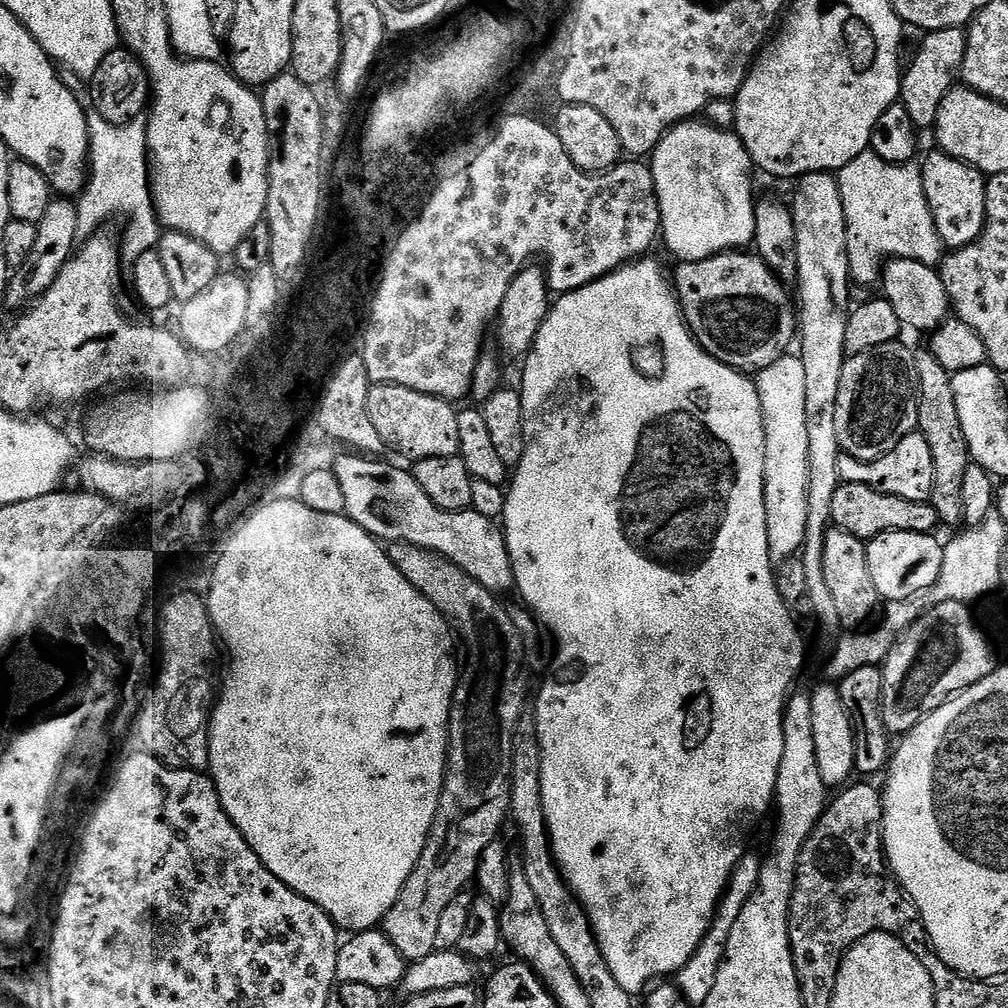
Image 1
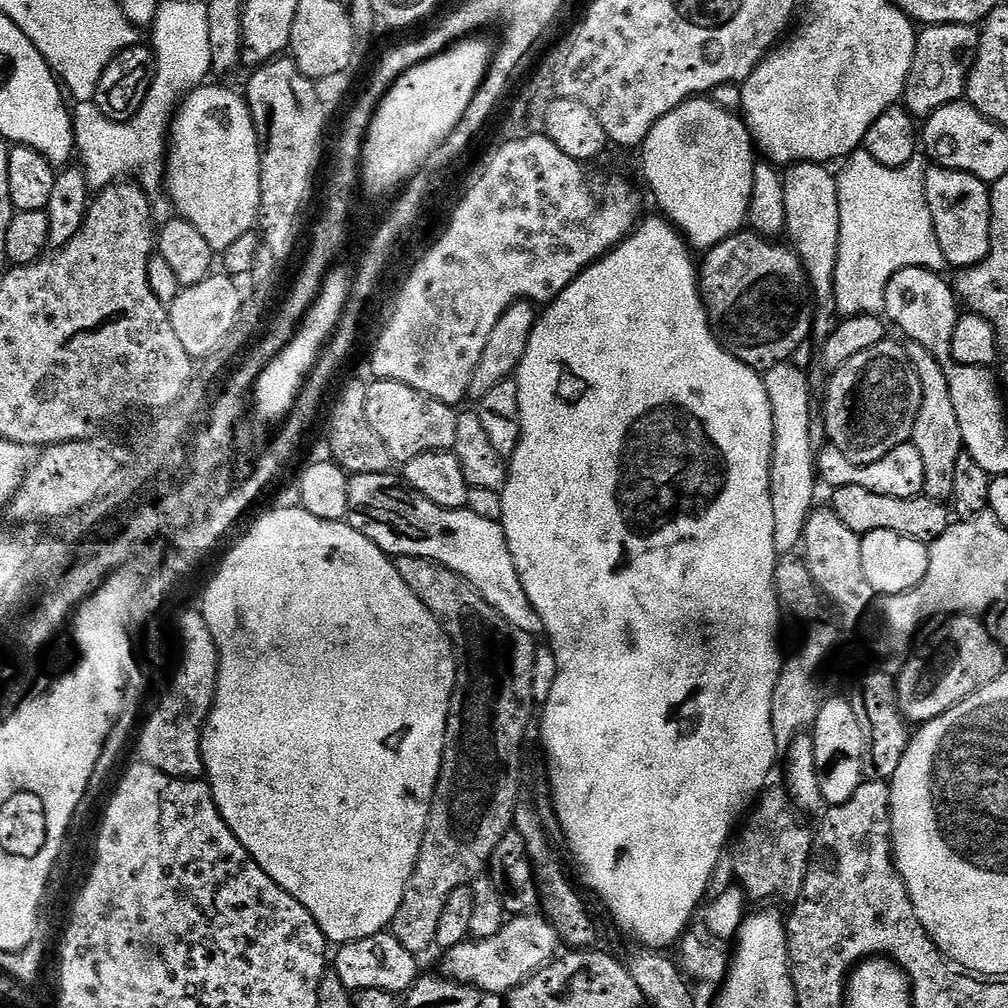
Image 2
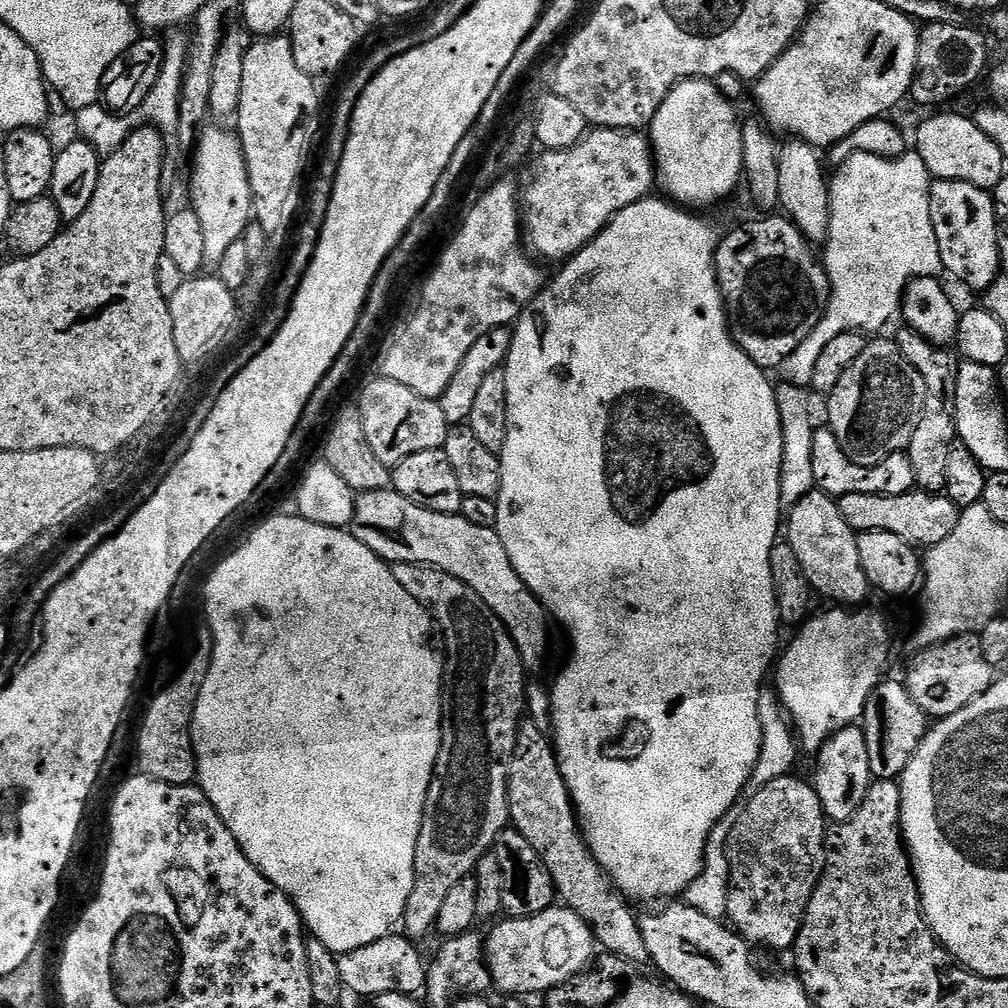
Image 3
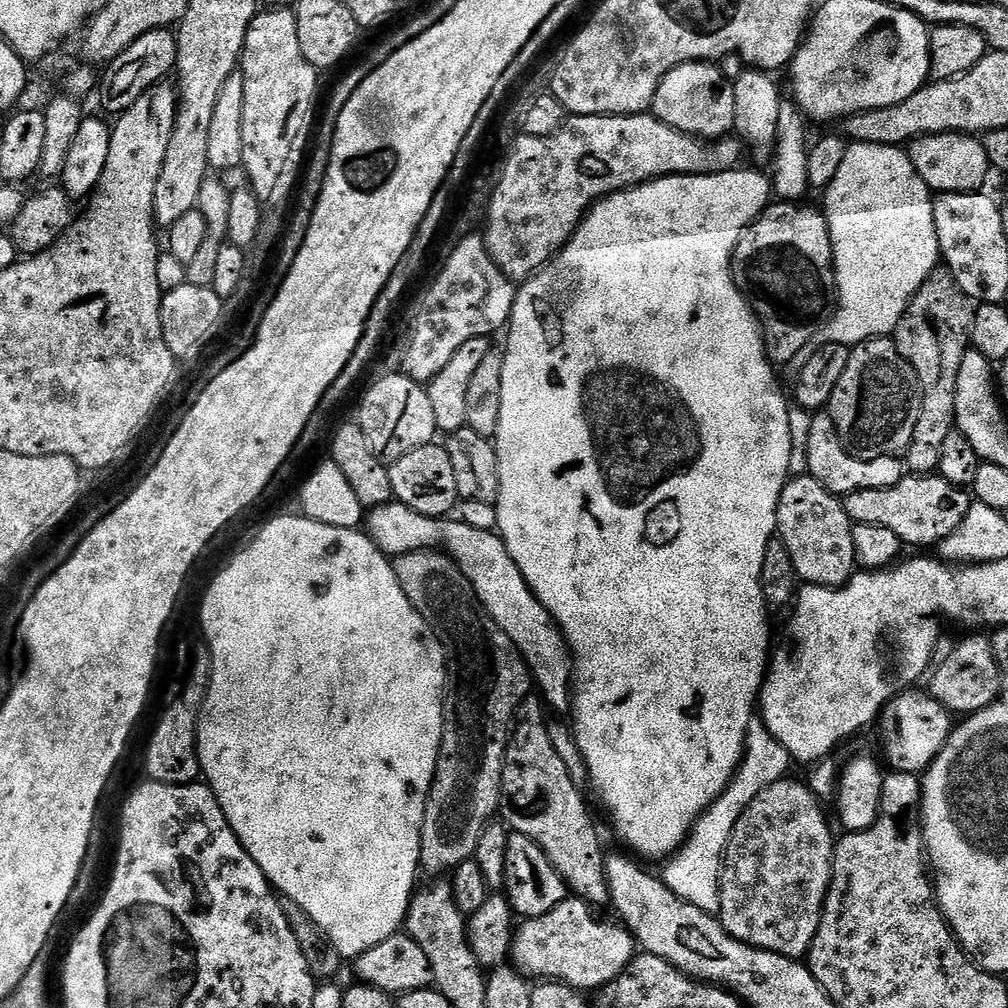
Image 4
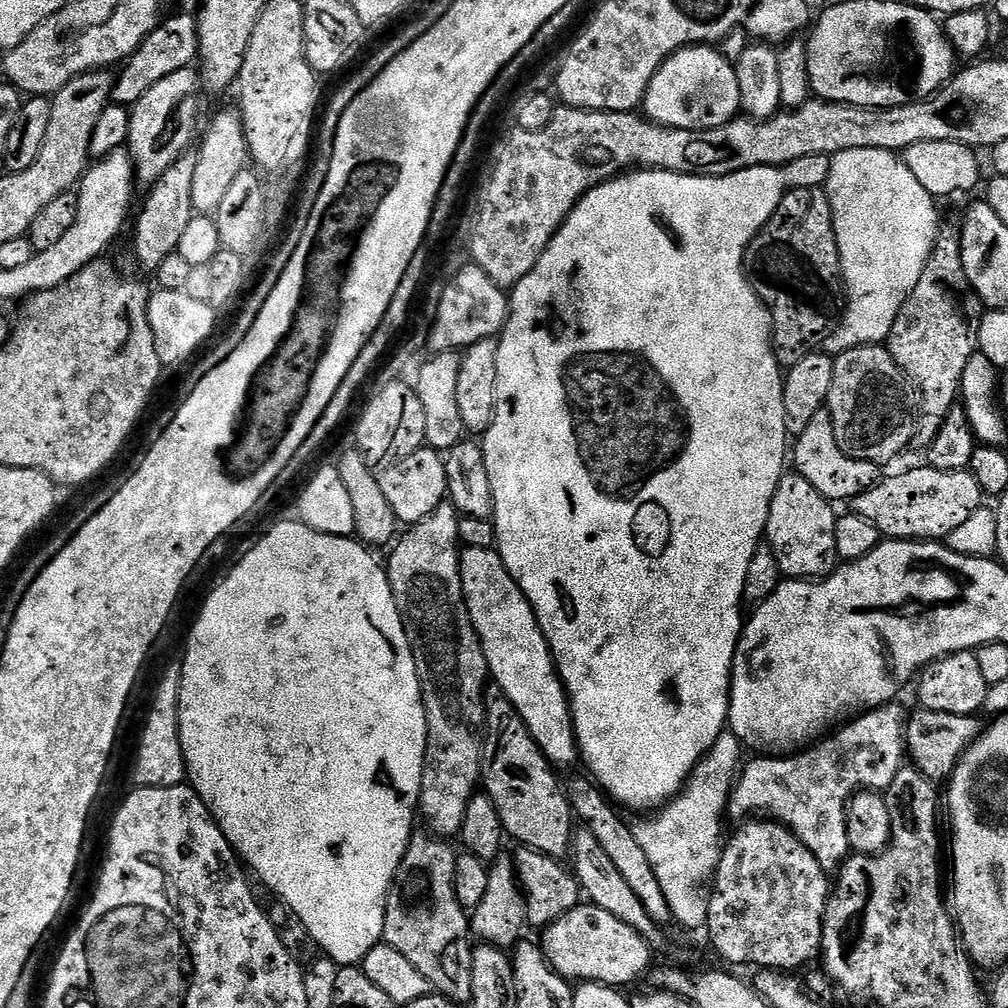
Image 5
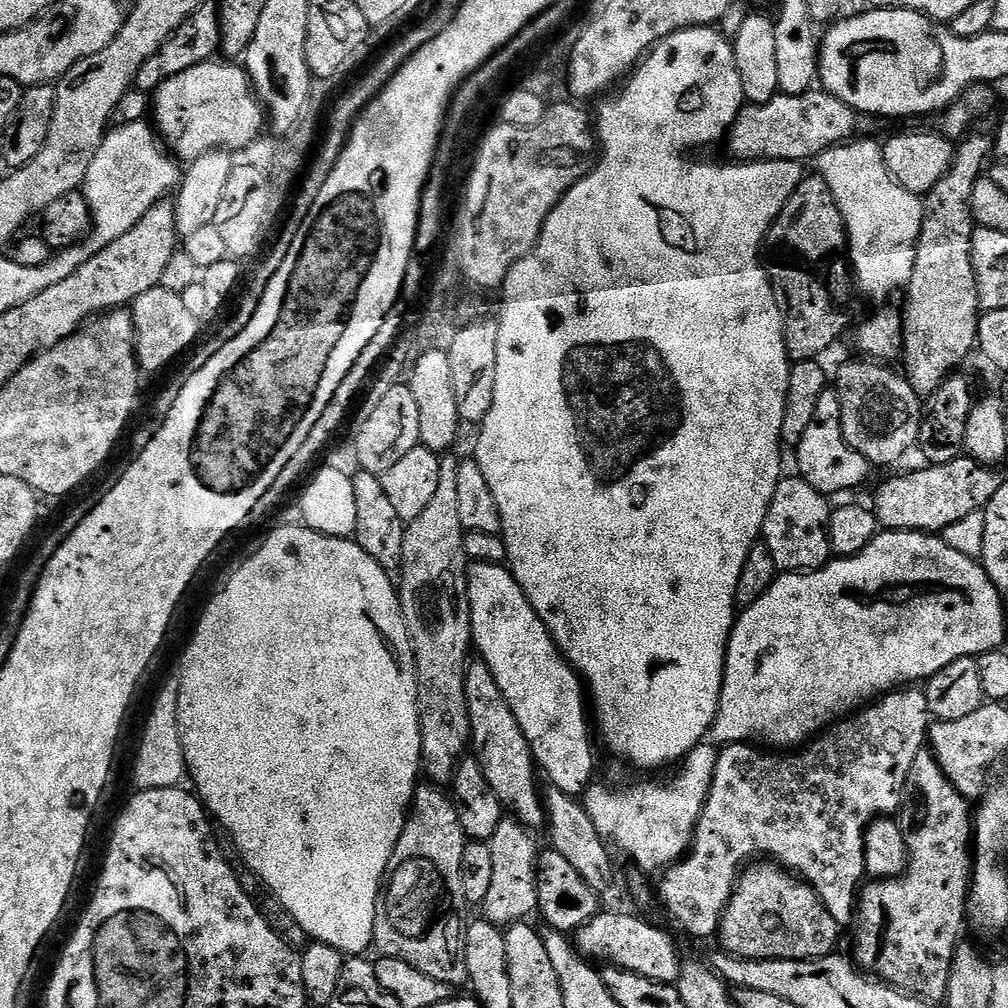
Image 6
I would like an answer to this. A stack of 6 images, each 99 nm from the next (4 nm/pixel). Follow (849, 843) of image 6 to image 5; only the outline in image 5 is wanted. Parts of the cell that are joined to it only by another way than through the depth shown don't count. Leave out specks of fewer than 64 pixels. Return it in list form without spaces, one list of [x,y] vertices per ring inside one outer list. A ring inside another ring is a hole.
[[[900,702],[884,704],[880,708],[874,708],[871,712],[866,712],[862,716],[857,716],[855,720],[849,720],[847,724],[837,727],[831,734],[825,735],[819,742],[813,743],[807,750],[801,751],[799,754],[788,754],[785,760],[772,760],[776,758],[764,758],[768,760],[752,760],[748,765],[739,769],[738,775],[735,777],[732,785],[732,794],[728,797],[727,815],[744,816],[740,818],[748,818],[755,814],[760,818],[774,820],[778,824],[783,824],[785,828],[789,828],[791,832],[797,836],[802,843],[810,850],[810,854],[814,854],[814,858],[818,858],[818,862],[824,867],[825,872],[832,874],[839,869],[840,865],[848,859],[850,855],[850,845],[848,843],[848,809],[852,802],[852,797],[857,792],[865,790],[870,792],[883,793],[894,782],[894,778],[900,773],[900,769],[906,764],[906,725],[909,713],[904,712],[904,708]]]

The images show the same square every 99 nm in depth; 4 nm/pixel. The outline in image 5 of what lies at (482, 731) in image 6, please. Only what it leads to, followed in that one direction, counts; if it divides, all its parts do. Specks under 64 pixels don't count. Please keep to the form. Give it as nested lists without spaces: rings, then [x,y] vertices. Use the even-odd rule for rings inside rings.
[[[495,682],[489,683],[484,689],[486,701],[486,728],[489,733],[504,732],[500,736],[500,745],[496,753],[491,753],[490,763],[482,776],[482,788],[489,798],[494,802],[498,810],[498,818],[502,818],[502,826],[509,837],[517,840],[517,845],[525,848],[533,848],[547,856],[564,858],[569,855],[574,835],[574,813],[571,803],[562,787],[562,780],[555,776],[554,766],[534,742],[534,738],[528,733],[528,727],[522,722],[522,718],[516,713],[509,700],[504,699],[504,692]]]

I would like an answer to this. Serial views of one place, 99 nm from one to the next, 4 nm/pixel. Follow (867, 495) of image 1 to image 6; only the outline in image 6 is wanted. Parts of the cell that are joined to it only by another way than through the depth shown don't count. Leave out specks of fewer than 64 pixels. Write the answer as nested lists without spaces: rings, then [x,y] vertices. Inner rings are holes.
[[[960,455],[945,465],[921,466],[917,472],[905,476],[892,476],[876,492],[874,511],[880,519],[881,529],[893,532],[922,532],[940,534],[945,528],[962,522],[966,514],[974,514],[986,508],[1002,483],[996,470],[974,461],[968,455]]]

